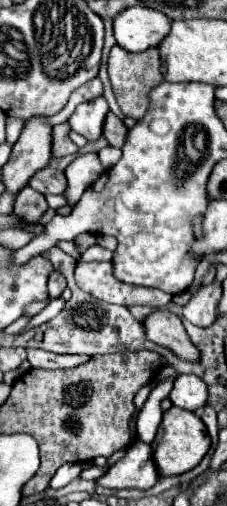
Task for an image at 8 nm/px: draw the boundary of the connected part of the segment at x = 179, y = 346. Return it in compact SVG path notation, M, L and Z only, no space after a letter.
M156 309L142 321L142 325L144 325L146 337L150 341L168 347L182 359L190 359L190 361L200 359L198 349L192 345L186 329L182 325L182 319L176 313L166 311L166 309Z

